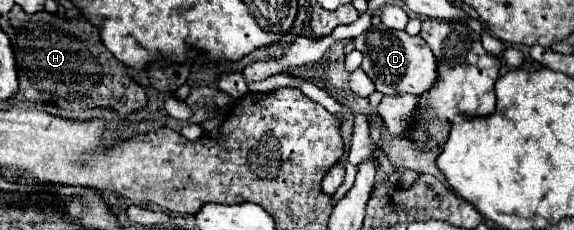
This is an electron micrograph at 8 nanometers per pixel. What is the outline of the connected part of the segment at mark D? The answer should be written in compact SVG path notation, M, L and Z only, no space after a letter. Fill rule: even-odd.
M376 25L366 29L362 35L358 35L354 41L354 49L358 49L364 59L362 59L362 71L372 79L372 83L376 85L376 91L380 93L412 93L412 95L422 95L426 93L434 83L436 83L436 57L430 51L430 47L426 43L422 43L422 37L410 37L406 31L394 31L388 29L386 25Z

